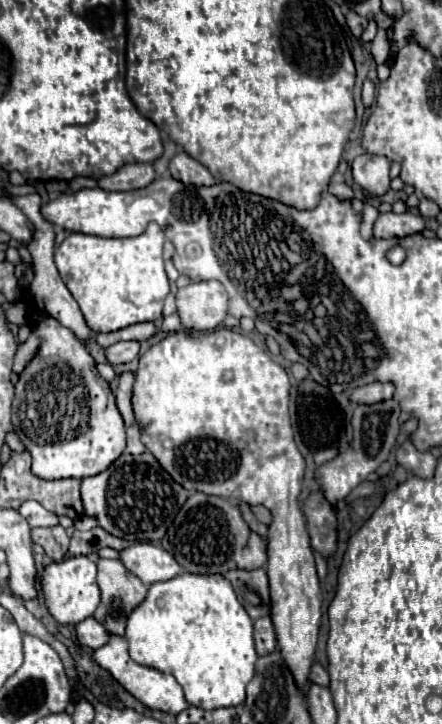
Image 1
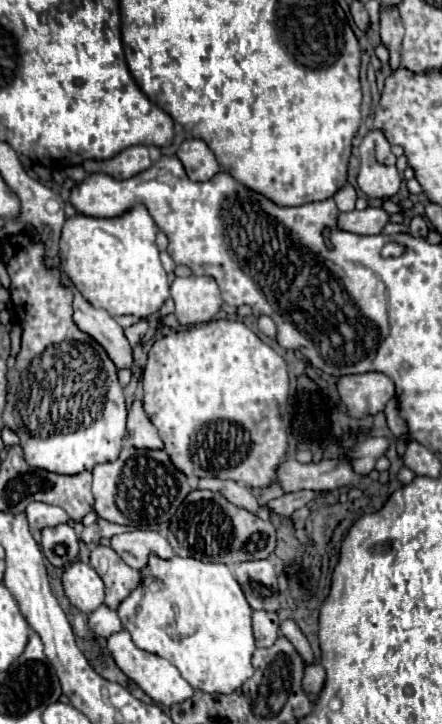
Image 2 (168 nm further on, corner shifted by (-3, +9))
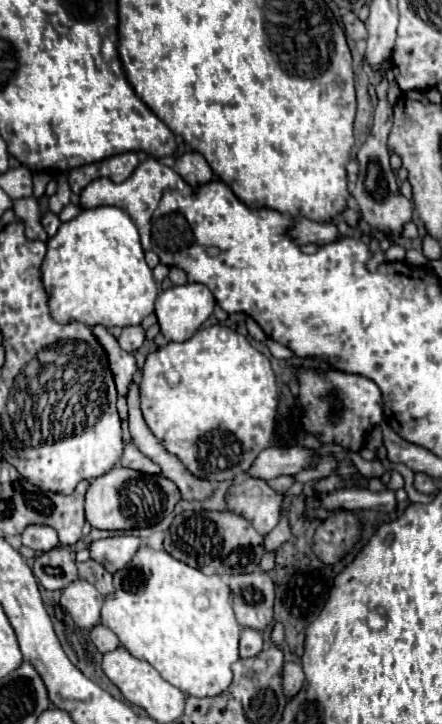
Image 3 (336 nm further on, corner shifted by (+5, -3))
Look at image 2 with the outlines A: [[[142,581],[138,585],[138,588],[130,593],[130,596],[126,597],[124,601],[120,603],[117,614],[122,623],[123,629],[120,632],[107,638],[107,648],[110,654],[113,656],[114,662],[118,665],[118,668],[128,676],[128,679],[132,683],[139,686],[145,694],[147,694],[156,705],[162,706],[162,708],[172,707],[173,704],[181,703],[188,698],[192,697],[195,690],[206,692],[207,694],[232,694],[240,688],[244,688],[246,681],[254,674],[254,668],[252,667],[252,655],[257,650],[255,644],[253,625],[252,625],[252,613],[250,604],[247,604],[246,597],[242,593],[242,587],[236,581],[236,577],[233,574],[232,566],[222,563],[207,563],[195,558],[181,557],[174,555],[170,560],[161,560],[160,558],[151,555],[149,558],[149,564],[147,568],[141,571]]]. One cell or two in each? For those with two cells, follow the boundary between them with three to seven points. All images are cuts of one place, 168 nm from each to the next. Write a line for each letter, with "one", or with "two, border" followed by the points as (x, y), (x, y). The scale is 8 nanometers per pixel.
A: two, border (123, 629), (127, 631), (132, 641), (138, 647), (167, 659), (195, 689)

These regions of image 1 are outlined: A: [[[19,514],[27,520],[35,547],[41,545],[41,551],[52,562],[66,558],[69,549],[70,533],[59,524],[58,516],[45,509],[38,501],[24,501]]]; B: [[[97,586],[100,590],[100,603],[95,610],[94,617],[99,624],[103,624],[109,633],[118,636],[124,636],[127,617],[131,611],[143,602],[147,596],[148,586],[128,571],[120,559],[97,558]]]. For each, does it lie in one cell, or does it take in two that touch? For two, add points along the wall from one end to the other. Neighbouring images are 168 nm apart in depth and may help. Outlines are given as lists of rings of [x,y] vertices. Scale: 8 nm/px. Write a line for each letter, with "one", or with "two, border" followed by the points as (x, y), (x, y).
A: two, border (59, 525), (38, 526), (32, 529)
B: one

